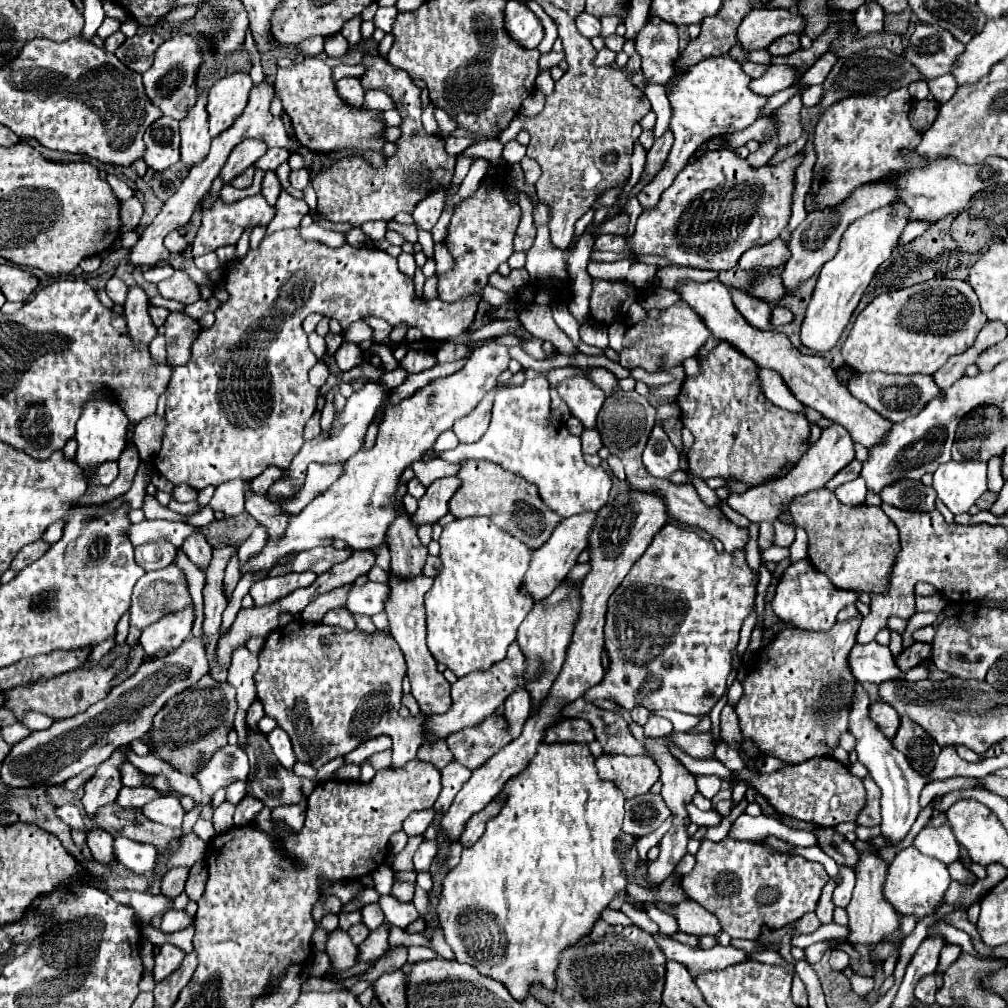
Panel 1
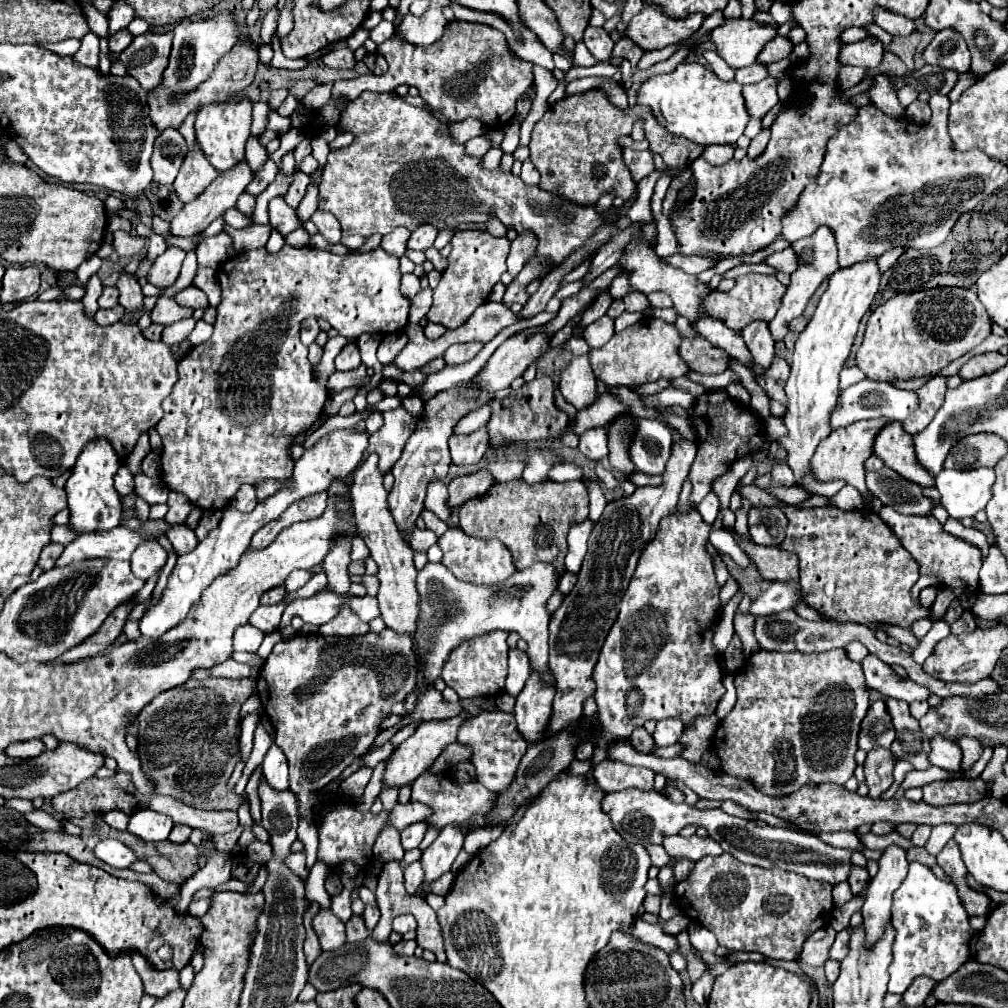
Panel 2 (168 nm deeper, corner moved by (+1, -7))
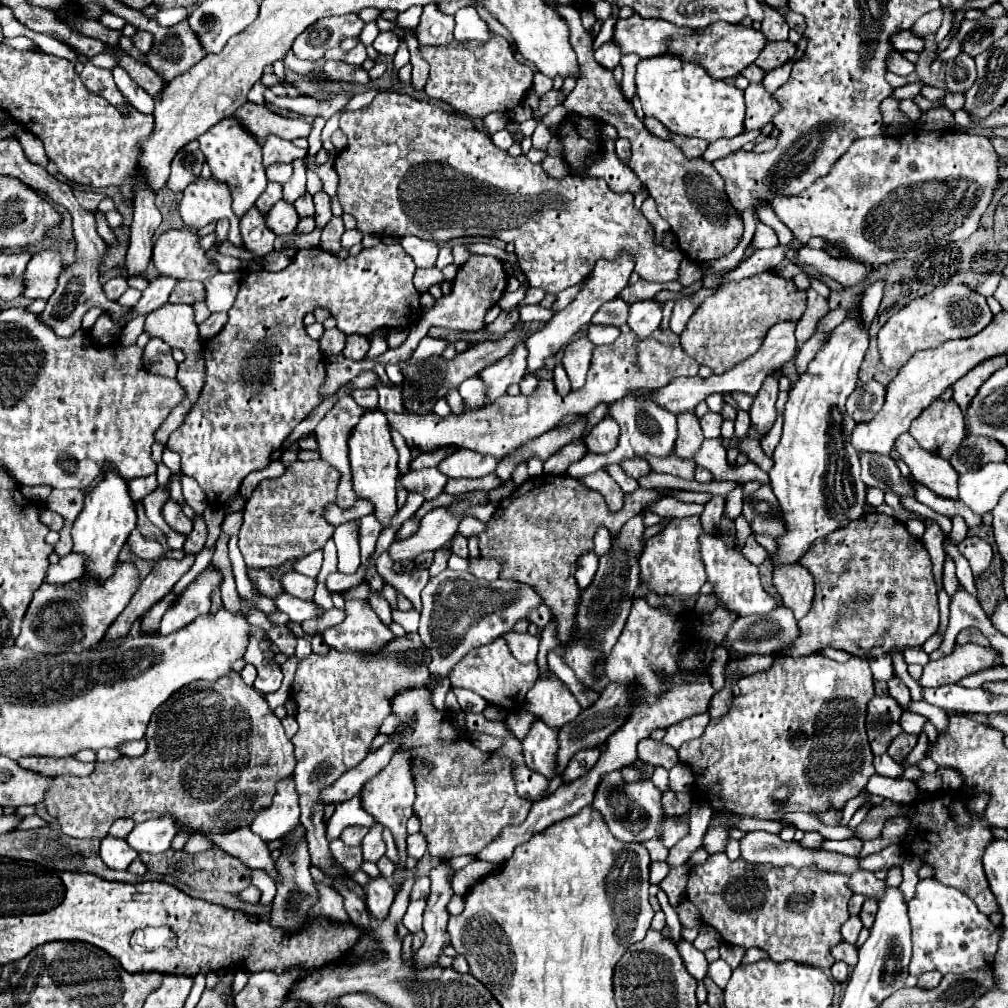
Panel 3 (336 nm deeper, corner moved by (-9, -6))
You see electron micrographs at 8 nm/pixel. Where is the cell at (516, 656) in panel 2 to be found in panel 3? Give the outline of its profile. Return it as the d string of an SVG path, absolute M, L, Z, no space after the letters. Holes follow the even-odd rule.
M509 630L507 634L501 634L511 650L511 654L519 660L519 662L535 662L537 658L537 650L539 650L539 638L531 636L531 634L519 634L515 630Z

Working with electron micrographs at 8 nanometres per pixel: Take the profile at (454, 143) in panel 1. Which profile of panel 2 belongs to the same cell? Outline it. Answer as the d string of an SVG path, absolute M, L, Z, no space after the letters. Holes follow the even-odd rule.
M473 137L465 143L465 151L469 157L483 157L489 151L489 141L485 137Z

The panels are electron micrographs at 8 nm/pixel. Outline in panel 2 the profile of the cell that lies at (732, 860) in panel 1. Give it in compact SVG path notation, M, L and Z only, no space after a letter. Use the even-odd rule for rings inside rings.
M729 853L699 859L691 875L677 883L673 893L679 903L687 905L683 913L707 927L719 945L731 951L757 951L785 961L797 959L801 943L813 931L827 925L833 911L829 883L781 869L745 865Z

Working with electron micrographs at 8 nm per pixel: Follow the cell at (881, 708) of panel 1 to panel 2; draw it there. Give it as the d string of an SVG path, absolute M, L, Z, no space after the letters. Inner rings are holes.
M879 699L875 701L865 719L861 721L861 733L859 733L859 747L863 751L871 751L875 747L885 747L889 749L891 743L895 739L895 731L893 731L893 723L891 723L891 715L887 713L885 701Z

